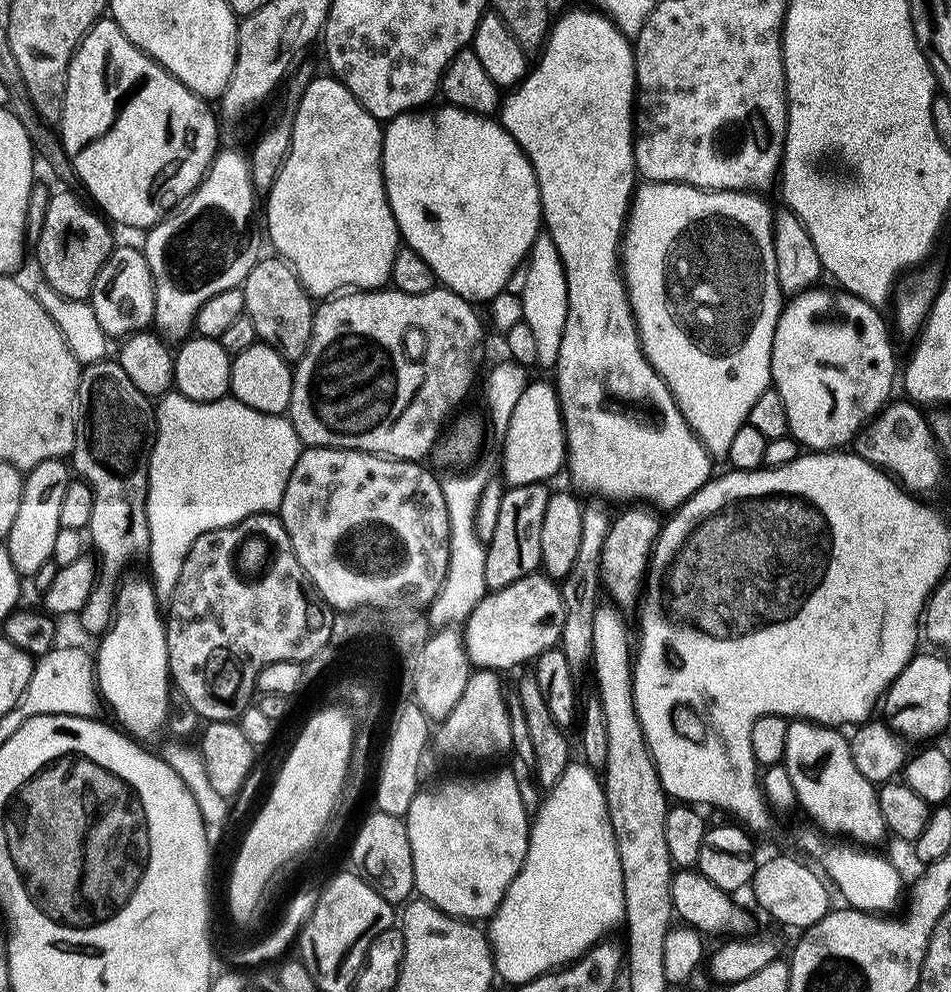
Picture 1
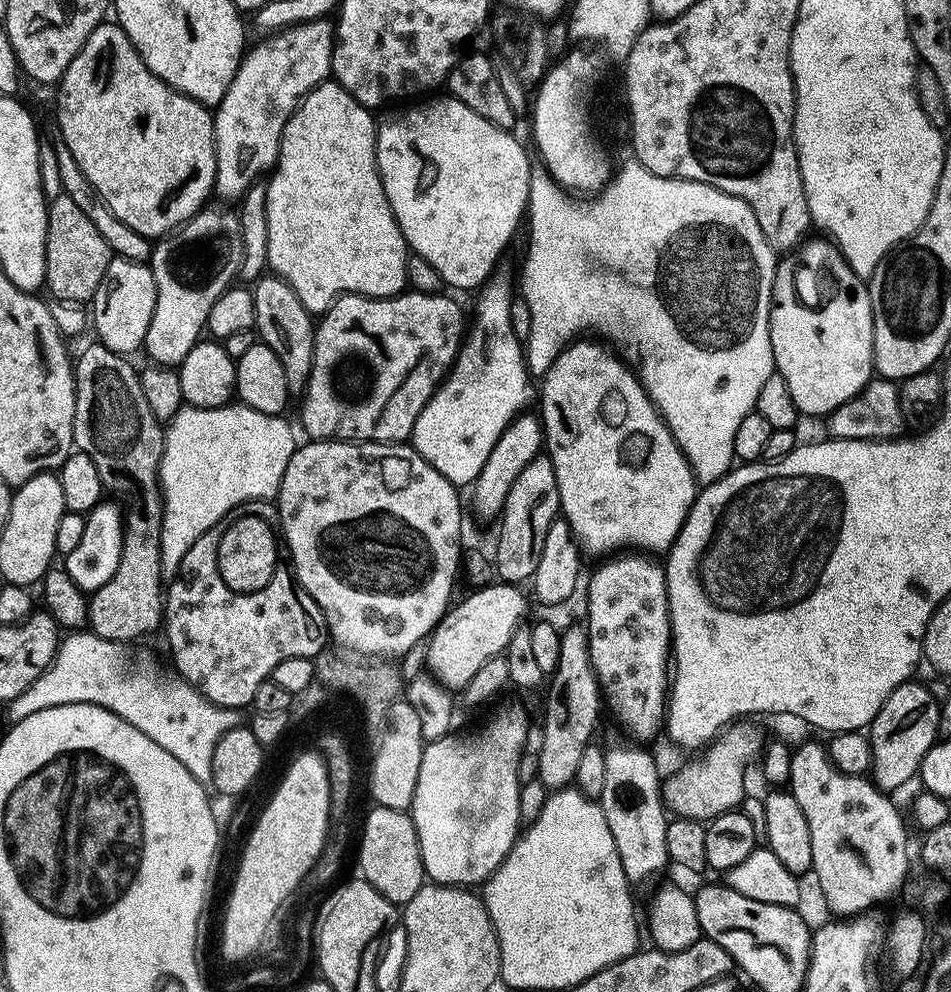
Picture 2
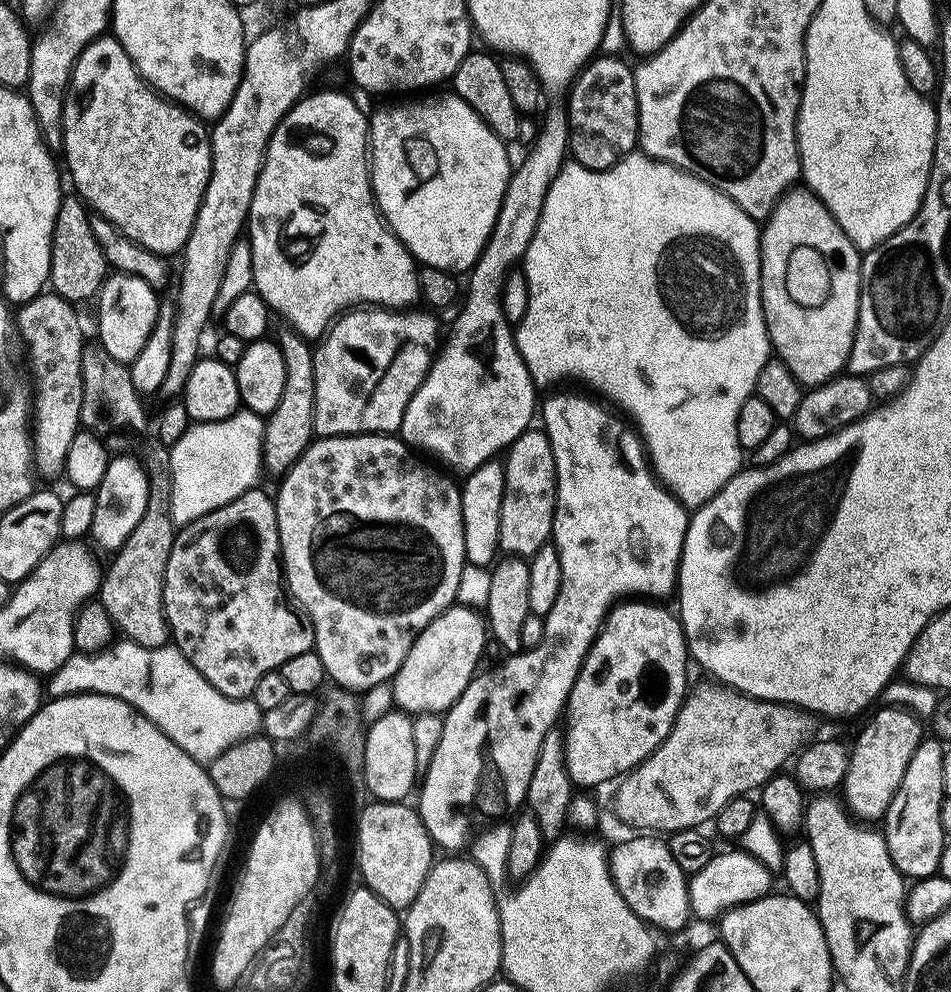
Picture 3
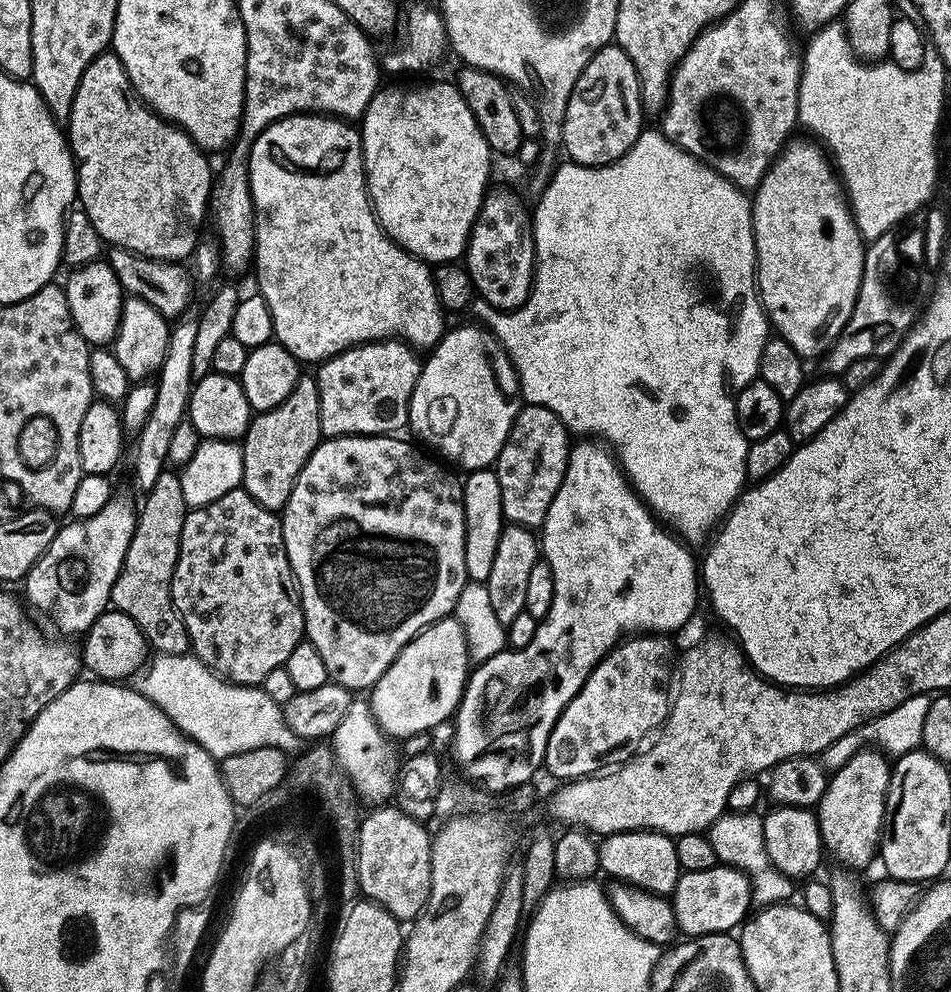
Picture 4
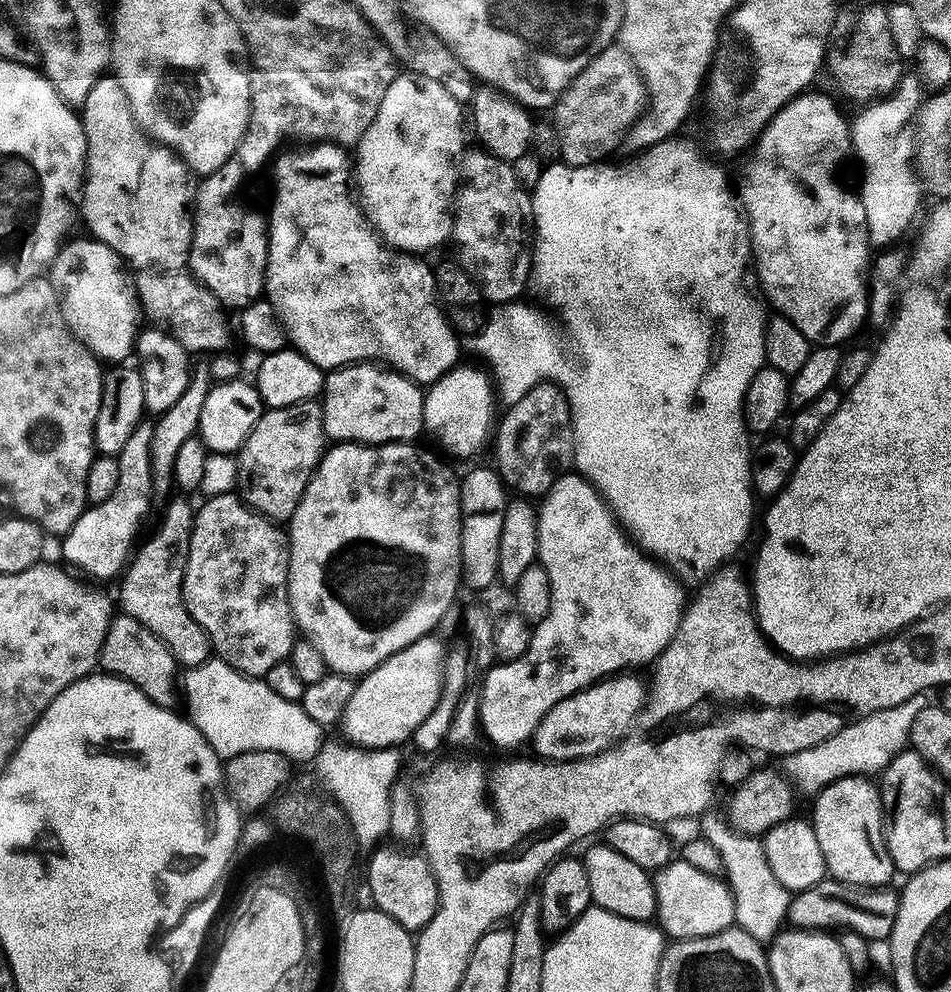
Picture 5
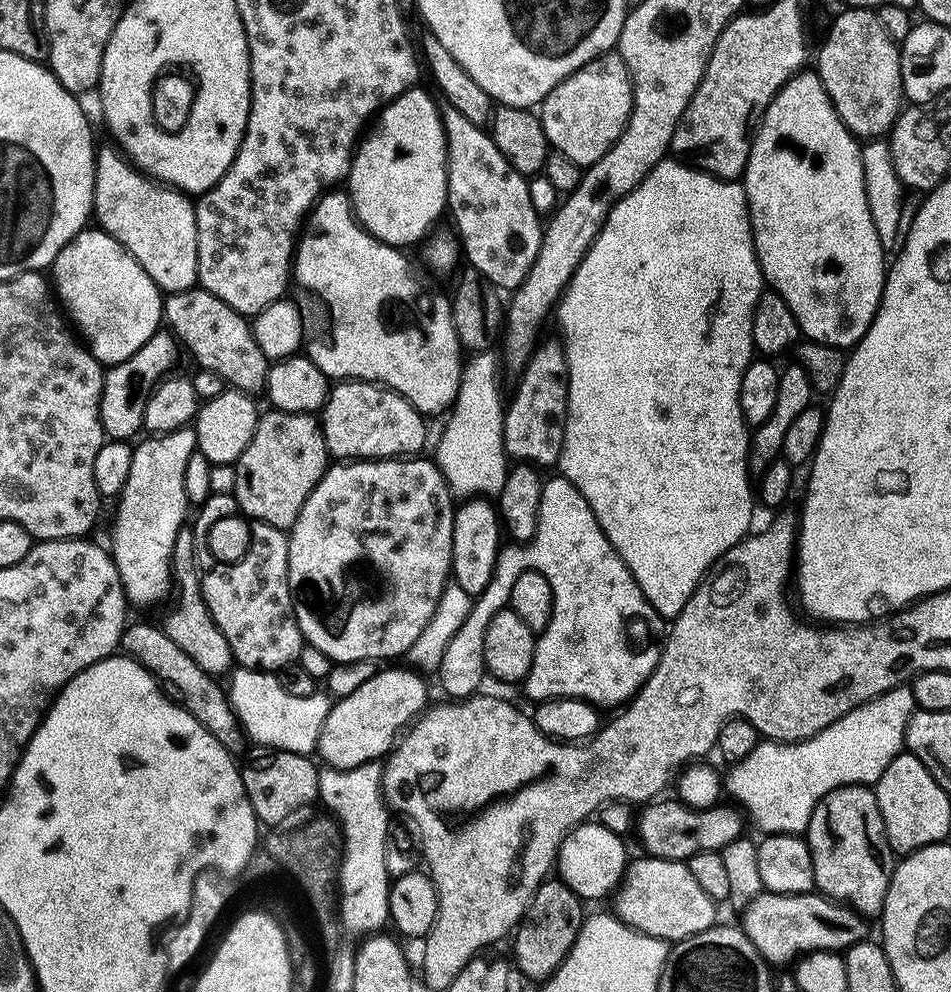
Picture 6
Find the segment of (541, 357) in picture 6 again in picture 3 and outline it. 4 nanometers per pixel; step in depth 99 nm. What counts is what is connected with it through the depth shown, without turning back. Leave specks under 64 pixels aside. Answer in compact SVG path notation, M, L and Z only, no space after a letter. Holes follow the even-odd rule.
M543 430L524 432L508 449L503 466L506 494L502 502L500 551L505 557L531 558L551 541L556 517L558 474L548 433Z

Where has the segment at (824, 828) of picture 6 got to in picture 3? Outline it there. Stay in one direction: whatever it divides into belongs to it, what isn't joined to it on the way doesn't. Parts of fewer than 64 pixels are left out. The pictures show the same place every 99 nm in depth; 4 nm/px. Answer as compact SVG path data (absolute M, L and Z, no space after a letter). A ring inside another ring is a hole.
M893 707L882 709L861 730L856 745L853 743L850 748L852 758L850 770L844 779L842 800L864 822L883 821L884 815L890 810L894 794L898 794L902 778L906 778L910 758L914 758L918 746L926 739L926 728L924 732L920 716L907 707Z

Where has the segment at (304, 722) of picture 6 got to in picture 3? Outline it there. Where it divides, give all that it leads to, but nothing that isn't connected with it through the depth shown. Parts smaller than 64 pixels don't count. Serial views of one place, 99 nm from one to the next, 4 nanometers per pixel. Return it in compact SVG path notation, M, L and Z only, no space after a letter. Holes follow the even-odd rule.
M116 642L96 655L72 655L70 660L56 673L50 676L46 684L46 692L52 700L64 700L68 696L109 696L126 702L135 712L141 712L170 742L177 744L182 751L190 754L199 764L211 766L218 757L226 754L238 742L246 742L261 731L264 715L255 699L235 700L226 698L226 694L218 694L190 662L186 662L186 654L182 654L175 646L167 648L147 648L131 642Z

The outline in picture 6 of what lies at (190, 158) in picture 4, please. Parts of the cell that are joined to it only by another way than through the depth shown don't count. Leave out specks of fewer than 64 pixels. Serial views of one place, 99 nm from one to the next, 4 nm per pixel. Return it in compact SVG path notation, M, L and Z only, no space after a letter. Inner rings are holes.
M101 147L96 158L95 223L100 223L97 225L102 231L110 234L110 238L117 240L138 261L161 292L173 294L195 289L200 278L196 204L185 193L161 186L152 177L145 176L131 160L121 155L115 147L112 148Z

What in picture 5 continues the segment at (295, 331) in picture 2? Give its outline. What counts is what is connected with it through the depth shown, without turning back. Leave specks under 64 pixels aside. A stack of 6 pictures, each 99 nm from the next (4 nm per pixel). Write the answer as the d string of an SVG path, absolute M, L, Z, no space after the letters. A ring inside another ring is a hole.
M316 400L265 411L238 453L239 495L267 520L292 521L325 451L324 409Z

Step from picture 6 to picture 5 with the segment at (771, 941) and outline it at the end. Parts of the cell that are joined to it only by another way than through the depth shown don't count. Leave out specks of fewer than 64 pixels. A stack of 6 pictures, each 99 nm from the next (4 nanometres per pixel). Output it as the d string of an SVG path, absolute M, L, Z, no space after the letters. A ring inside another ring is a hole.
M831 878L825 879L824 883L814 886L808 892L801 892L793 899L788 908L787 923L796 930L836 930L842 928L845 933L856 933L864 940L875 942L875 940L891 941L892 931L896 914L900 909L900 892L888 890L883 893L881 900L867 900L865 893L860 890L853 890L849 884L839 883Z

